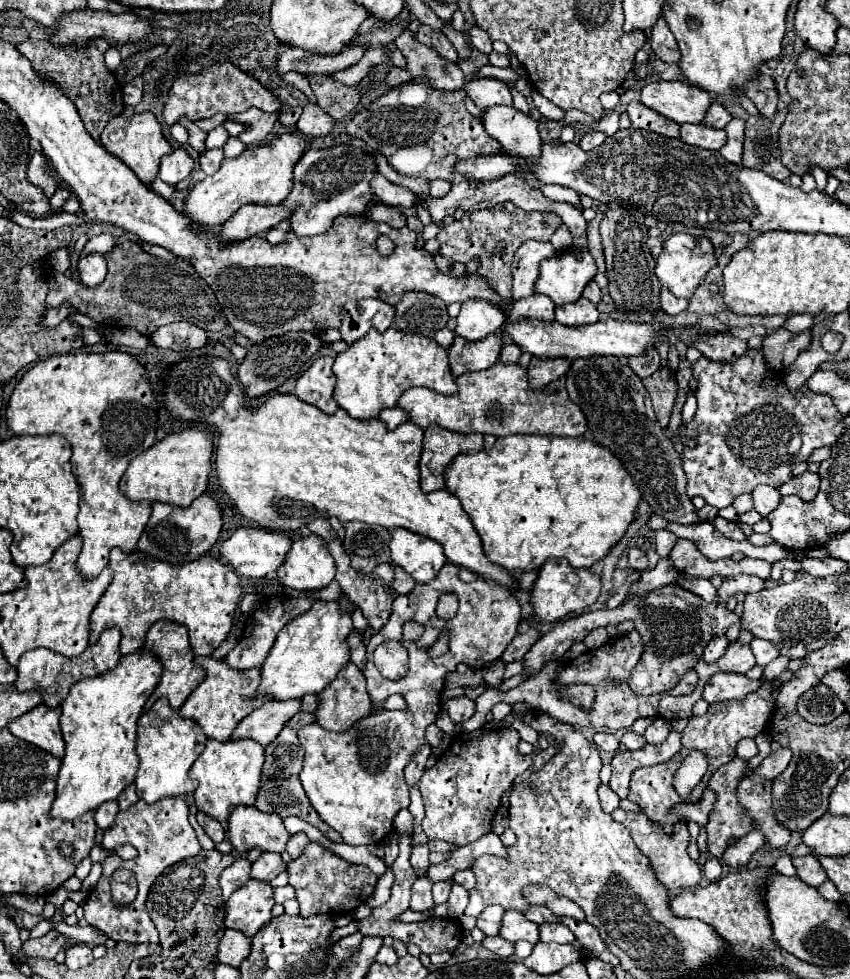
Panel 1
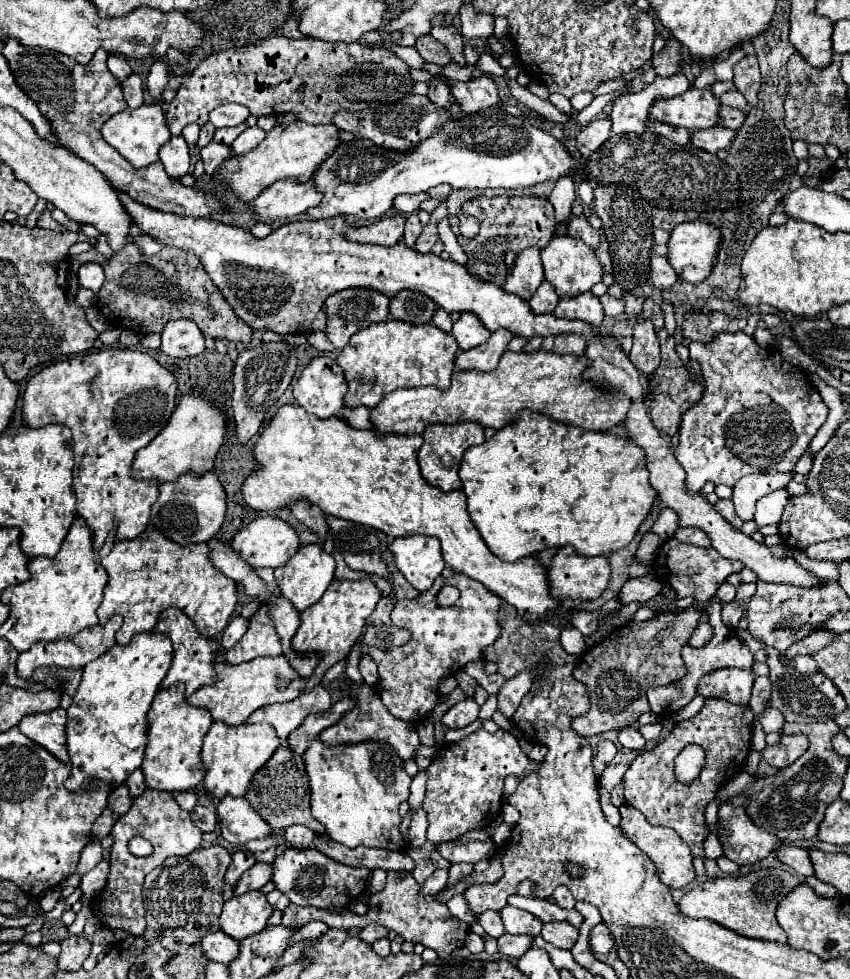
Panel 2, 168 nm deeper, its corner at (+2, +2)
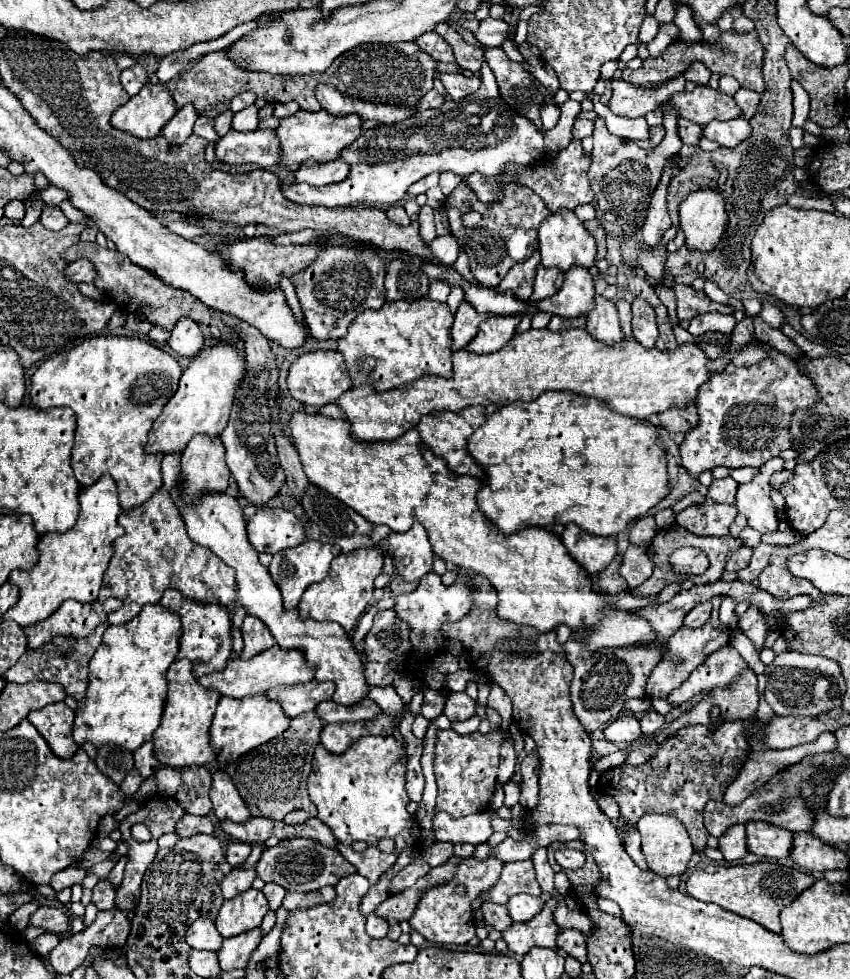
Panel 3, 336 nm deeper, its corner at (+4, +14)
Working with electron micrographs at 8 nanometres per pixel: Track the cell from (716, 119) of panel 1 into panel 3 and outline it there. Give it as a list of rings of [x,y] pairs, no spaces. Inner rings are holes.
[[[739,89],[739,91],[733,95],[733,99],[735,99],[735,103],[739,105],[739,109],[743,111],[743,117],[745,117],[745,119],[751,119],[761,97],[759,97],[759,93],[755,93],[755,91]]]

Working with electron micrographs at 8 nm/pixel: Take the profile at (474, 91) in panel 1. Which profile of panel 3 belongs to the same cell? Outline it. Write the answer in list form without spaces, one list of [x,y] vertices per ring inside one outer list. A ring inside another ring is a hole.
[[[441,73],[441,81],[447,89],[447,93],[451,95],[451,99],[459,101],[471,93],[475,93],[481,85],[481,79],[479,77],[465,77],[461,73]]]

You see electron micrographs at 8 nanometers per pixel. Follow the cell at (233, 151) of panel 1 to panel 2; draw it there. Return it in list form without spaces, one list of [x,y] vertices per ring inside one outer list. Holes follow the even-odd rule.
[[[255,125],[255,127],[249,127],[245,133],[241,133],[241,137],[237,137],[237,139],[233,141],[231,149],[233,149],[233,153],[243,155],[243,153],[255,149],[263,139],[265,139],[265,131]]]

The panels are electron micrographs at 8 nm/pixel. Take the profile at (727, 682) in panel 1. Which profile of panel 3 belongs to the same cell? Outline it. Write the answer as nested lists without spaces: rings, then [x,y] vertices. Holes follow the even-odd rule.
[[[725,645],[719,651],[711,653],[707,661],[699,665],[681,687],[673,689],[667,699],[673,705],[681,705],[701,691],[711,691],[717,687],[725,689],[727,685],[731,685],[731,681],[735,681],[735,677],[739,677],[739,673],[747,669],[749,665],[745,663],[745,659],[731,645]]]

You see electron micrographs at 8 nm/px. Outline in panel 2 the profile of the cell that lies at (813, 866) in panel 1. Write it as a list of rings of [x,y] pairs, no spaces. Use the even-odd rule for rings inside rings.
[[[781,843],[775,851],[775,857],[789,865],[799,877],[811,877],[813,875],[813,867],[811,867],[811,861],[809,861],[809,853],[797,845],[787,845],[787,843]]]

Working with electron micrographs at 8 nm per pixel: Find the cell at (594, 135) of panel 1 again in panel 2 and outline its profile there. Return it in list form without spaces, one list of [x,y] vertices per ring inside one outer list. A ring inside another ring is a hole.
[[[607,117],[595,119],[589,125],[585,125],[579,137],[575,139],[581,159],[589,159],[609,139],[609,135],[611,135],[611,125]]]

